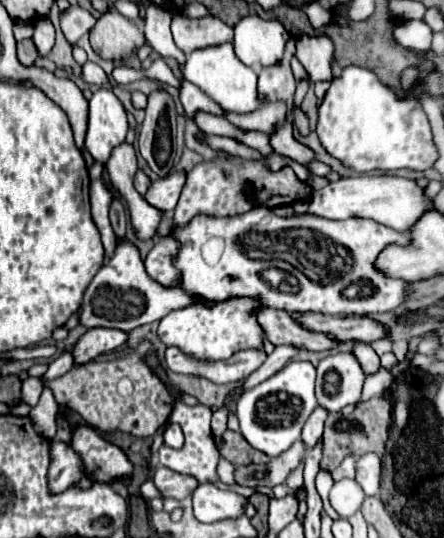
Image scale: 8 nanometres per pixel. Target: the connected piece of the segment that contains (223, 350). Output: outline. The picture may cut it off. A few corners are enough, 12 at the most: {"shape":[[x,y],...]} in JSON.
{"shape":[[251,298],[193,304],[159,338],[199,360],[261,348]]}

